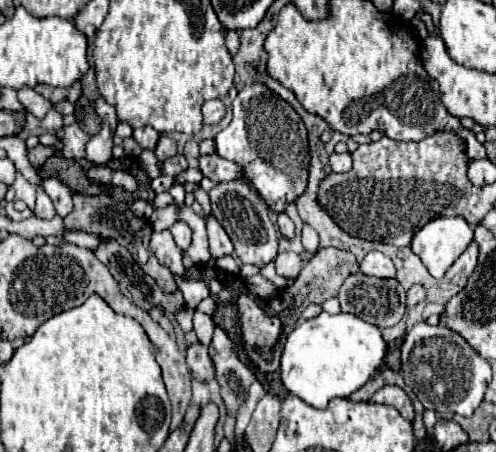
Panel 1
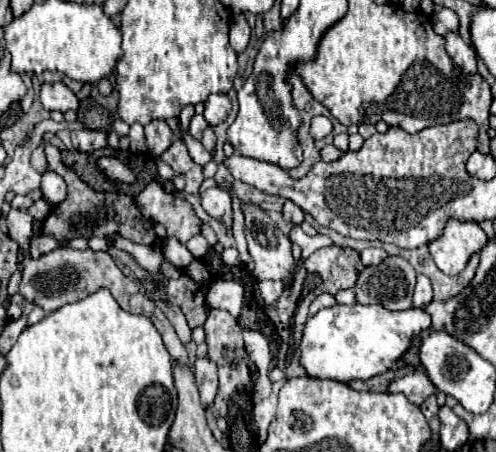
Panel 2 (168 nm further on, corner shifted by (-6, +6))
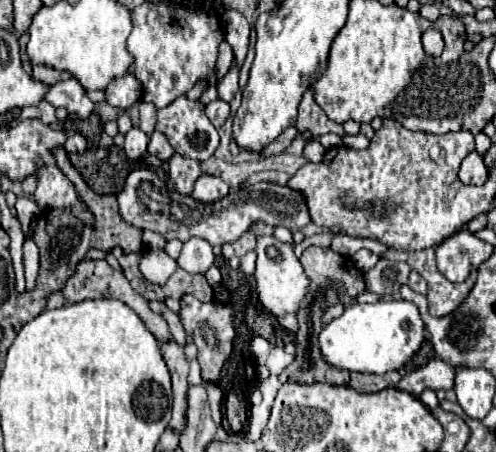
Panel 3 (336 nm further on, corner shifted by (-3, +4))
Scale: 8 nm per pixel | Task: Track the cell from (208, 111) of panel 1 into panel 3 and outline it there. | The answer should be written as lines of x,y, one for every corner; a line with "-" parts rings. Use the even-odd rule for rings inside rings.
214,100
214,102
210,102
210,104
206,106
206,116
208,116
208,120
212,122
214,128
220,128
220,126
226,122
226,118
230,116
230,106
228,106
228,102
224,102
224,100

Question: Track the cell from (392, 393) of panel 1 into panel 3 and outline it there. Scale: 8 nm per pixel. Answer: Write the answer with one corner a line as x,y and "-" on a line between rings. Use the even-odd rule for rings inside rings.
432,358
422,368
408,372
396,388
412,396
420,396
426,388
430,390
450,390
454,386
454,368
440,358

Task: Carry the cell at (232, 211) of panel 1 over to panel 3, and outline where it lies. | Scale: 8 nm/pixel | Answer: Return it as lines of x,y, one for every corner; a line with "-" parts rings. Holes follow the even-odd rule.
258,236
254,252
258,254
256,274
254,274
254,278
256,278
256,290
258,290
258,296
260,296
260,302
264,304
264,308
268,312
272,312
274,316
280,316
280,314
286,314
286,312
296,312
298,304
302,302
302,298
304,298
306,290
308,290
310,280
306,278
300,260
294,256
292,246
282,244
274,236
-
270,248
278,250
276,258
272,258
268,254

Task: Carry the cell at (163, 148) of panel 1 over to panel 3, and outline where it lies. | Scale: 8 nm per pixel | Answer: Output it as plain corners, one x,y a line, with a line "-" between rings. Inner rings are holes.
174,154
170,160
168,160
168,166
170,166
170,180
174,182
176,190
180,194
192,194
194,190
194,182
200,178
202,170
200,170
200,162
198,160
192,160
192,158
184,158
180,154

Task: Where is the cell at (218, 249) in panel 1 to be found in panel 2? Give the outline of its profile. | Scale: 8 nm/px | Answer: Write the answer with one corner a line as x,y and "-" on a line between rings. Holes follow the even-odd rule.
219,186
201,192
201,206
209,216
219,218
225,226
231,226
231,196

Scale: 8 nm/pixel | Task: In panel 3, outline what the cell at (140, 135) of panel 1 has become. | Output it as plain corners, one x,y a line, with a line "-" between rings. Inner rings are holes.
154,130
154,134
150,136
148,142
148,152
160,160
168,160
174,154
174,148
170,146
170,142
164,138
164,134
160,134
158,130

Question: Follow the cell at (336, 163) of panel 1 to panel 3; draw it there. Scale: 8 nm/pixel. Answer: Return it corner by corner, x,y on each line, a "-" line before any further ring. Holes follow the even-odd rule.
316,140
308,142
306,148
304,148
304,156
310,160
310,162
320,162
324,158
324,146

